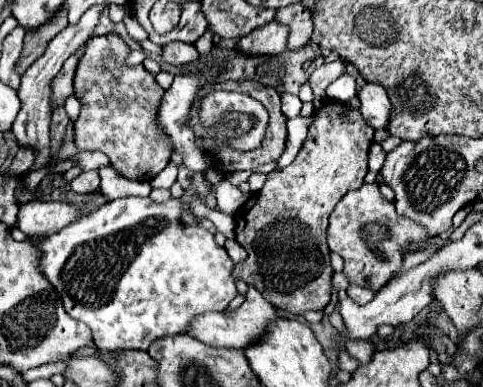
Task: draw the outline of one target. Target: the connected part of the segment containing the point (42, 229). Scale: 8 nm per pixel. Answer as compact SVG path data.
M29 201L21 205L17 227L27 237L45 237L79 219L79 207L61 201Z

